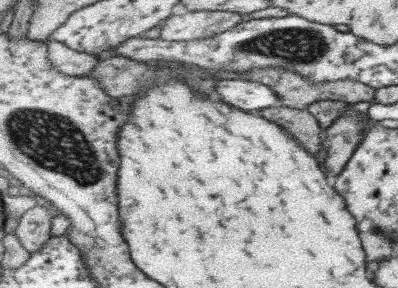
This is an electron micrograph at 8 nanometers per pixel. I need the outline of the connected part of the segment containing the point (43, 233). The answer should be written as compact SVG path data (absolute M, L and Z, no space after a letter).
M35 206L28 210L19 220L16 235L32 253L42 249L42 246L52 237L53 214L45 206Z

